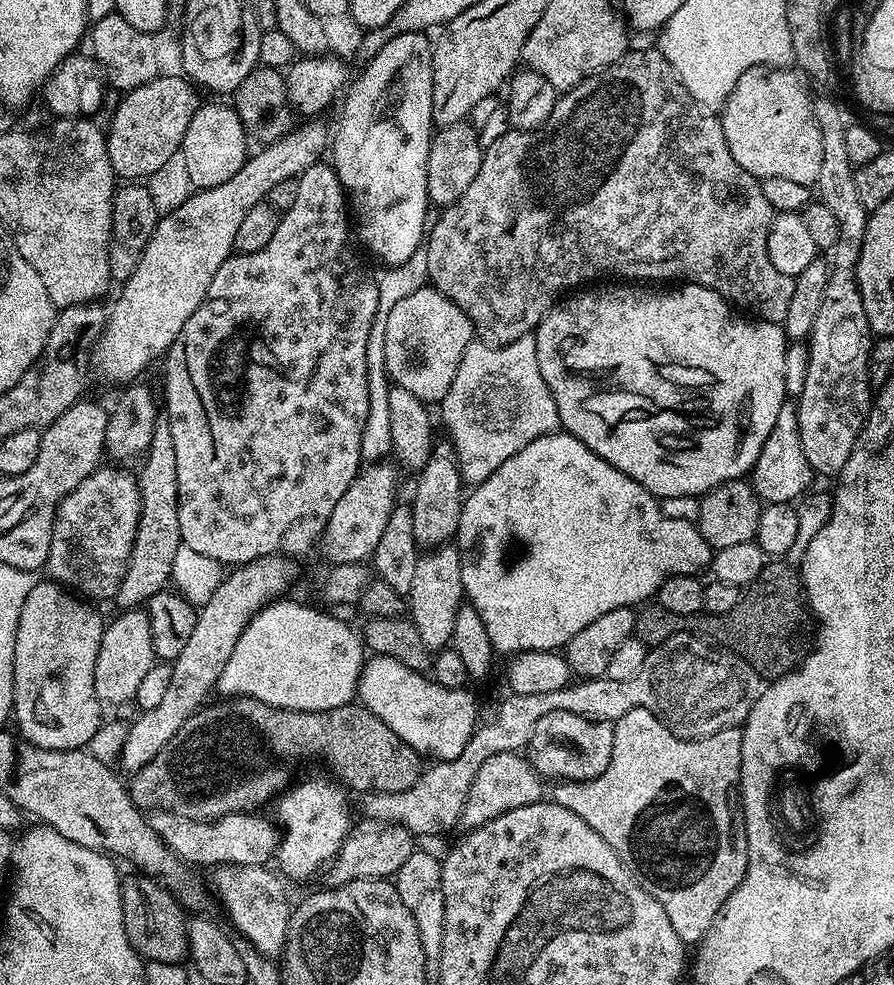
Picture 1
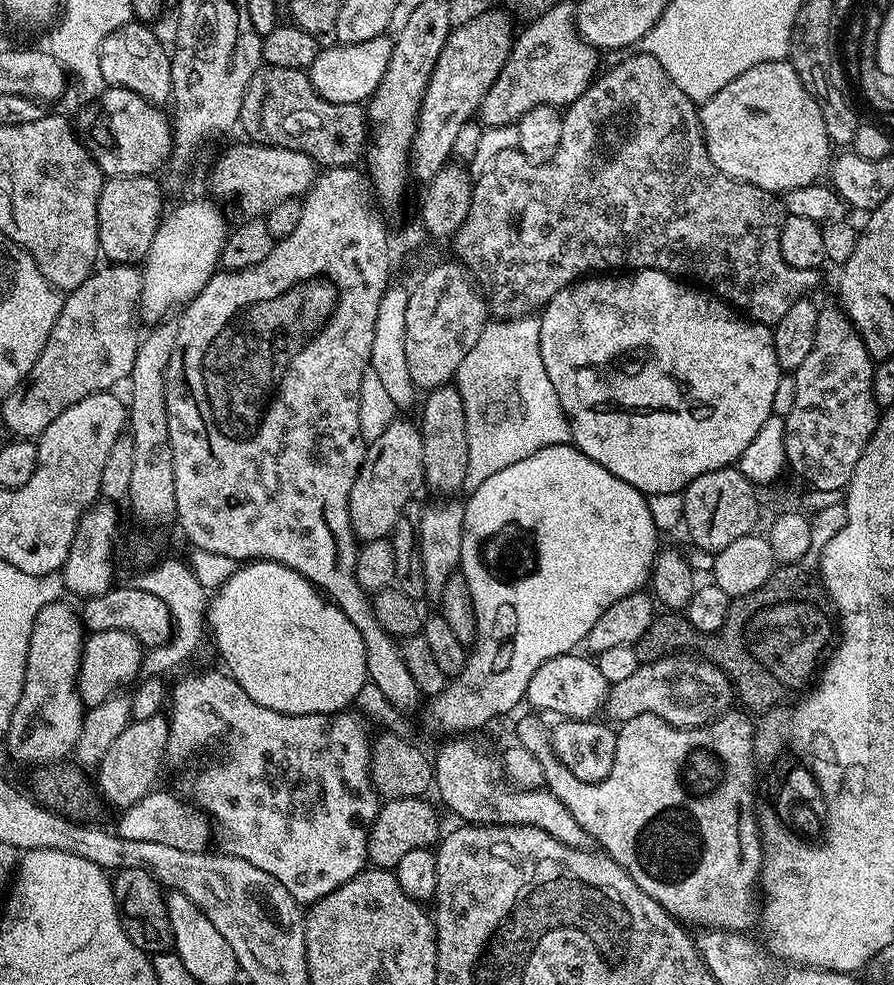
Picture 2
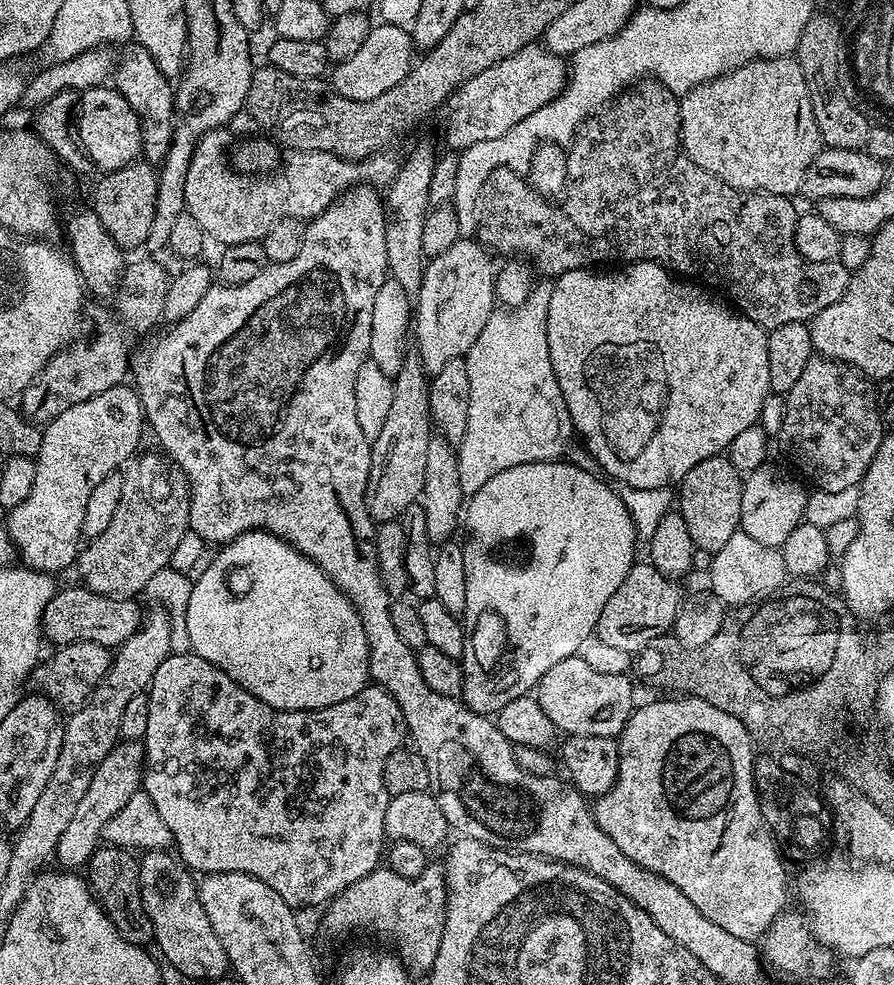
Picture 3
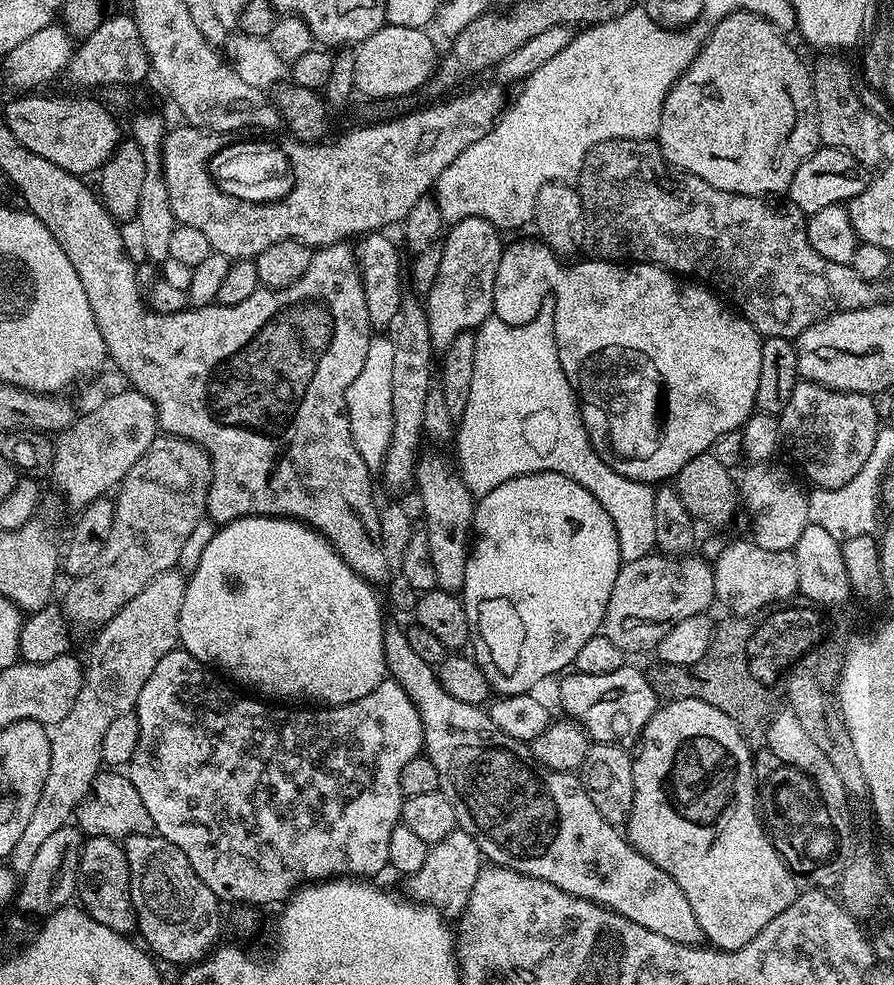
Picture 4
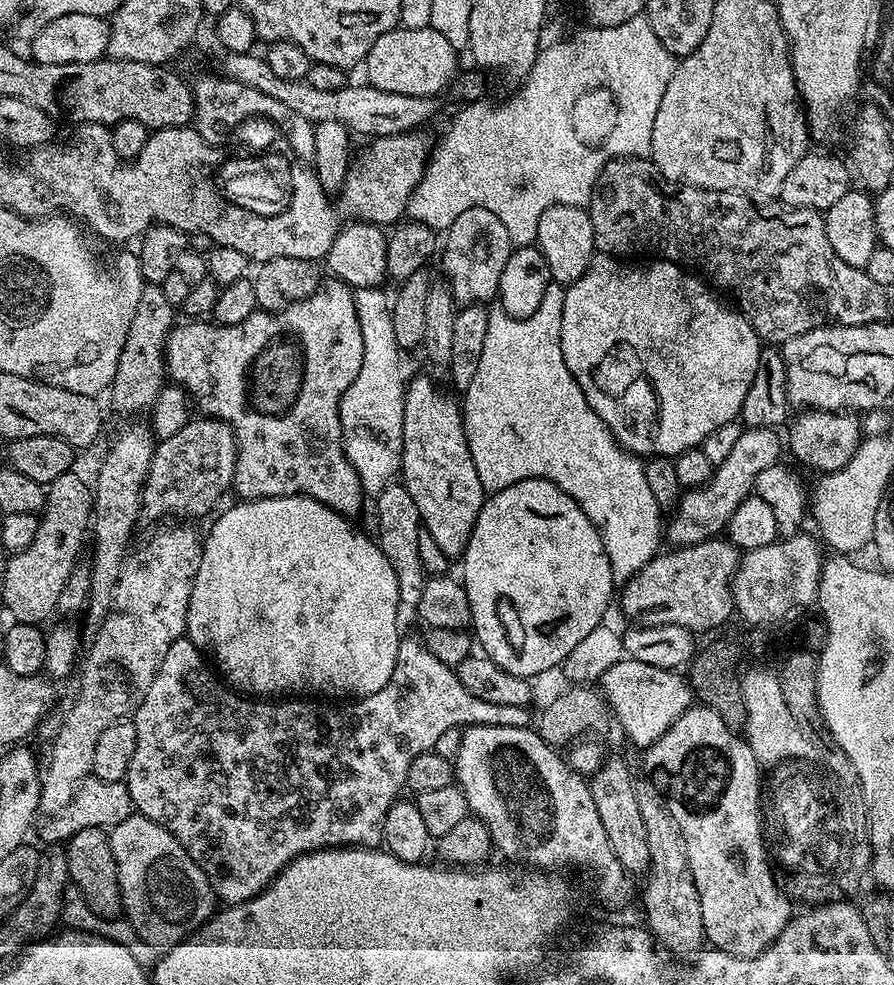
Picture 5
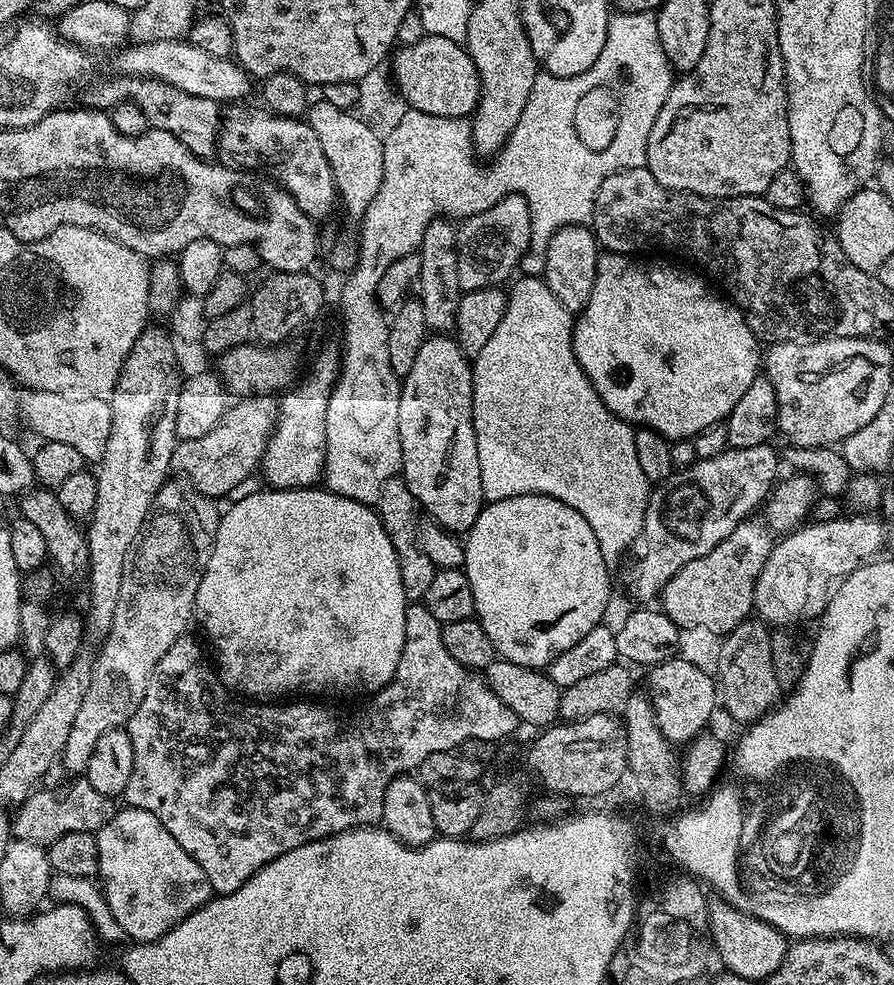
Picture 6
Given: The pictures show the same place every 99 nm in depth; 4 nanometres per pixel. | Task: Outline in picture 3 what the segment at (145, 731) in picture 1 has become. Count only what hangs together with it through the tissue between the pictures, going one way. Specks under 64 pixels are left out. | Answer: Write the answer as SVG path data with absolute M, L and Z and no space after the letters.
M117 742L113 744L110 754L98 762L98 770L94 770L94 778L90 778L90 787L86 789L86 794L78 801L78 810L74 813L74 818L66 826L66 831L62 833L62 838L58 838L54 860L61 869L80 870L87 865L93 852L98 847L106 822L118 809L126 802L126 798L134 798L136 792L142 788L142 773L144 770L144 746L140 742Z

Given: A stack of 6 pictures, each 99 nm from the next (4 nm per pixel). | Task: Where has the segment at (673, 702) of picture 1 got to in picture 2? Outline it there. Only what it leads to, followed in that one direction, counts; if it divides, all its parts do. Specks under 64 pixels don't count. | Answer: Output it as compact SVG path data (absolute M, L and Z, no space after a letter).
M669 654L649 664L641 664L630 678L611 685L603 715L621 725L630 718L638 718L638 714L649 712L675 728L700 728L729 711L734 704L734 684L730 677L717 664L699 664L680 655L684 654Z

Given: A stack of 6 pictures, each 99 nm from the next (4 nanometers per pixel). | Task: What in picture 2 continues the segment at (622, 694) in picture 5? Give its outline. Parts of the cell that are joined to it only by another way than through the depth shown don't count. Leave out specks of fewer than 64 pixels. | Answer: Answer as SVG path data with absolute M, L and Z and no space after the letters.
M569 654L550 658L550 662L542 662L538 670L534 670L534 678L530 678L527 703L532 703L541 713L553 712L553 717L565 720L591 720L603 709L608 698L609 685L602 673L596 669L595 659L587 655Z

